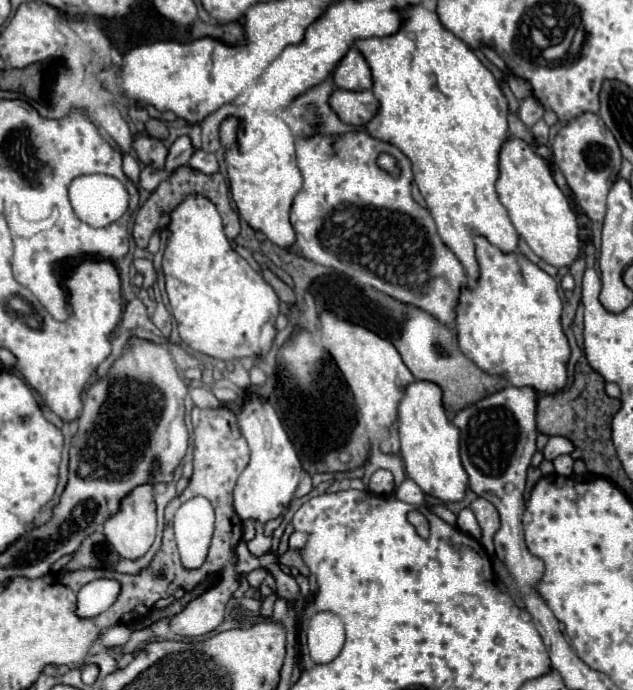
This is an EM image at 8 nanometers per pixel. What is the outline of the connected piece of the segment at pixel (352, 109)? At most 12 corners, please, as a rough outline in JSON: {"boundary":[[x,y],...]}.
{"boundary":[[334,90],[342,122],[364,128],[380,102],[366,92]]}

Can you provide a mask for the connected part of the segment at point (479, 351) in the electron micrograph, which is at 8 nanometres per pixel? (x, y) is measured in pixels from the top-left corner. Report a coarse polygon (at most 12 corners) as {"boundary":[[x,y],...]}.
{"boundary":[[476,236],[464,356],[558,392],[570,346],[550,274]]}

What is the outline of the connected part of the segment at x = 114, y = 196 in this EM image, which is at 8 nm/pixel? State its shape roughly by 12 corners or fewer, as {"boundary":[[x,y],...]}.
{"boundary":[[106,174],[78,176],[70,202],[102,228],[126,212],[128,190]]}

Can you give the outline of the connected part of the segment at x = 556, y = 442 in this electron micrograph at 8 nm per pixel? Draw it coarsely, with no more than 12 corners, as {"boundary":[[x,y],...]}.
{"boundary":[[552,436],[544,448],[544,458],[554,460],[572,452],[572,440]]}

